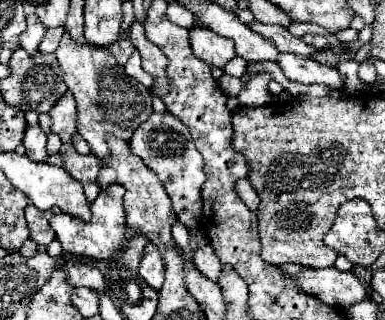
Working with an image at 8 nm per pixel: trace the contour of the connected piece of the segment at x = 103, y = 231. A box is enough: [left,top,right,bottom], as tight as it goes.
[49,184,127,260]

